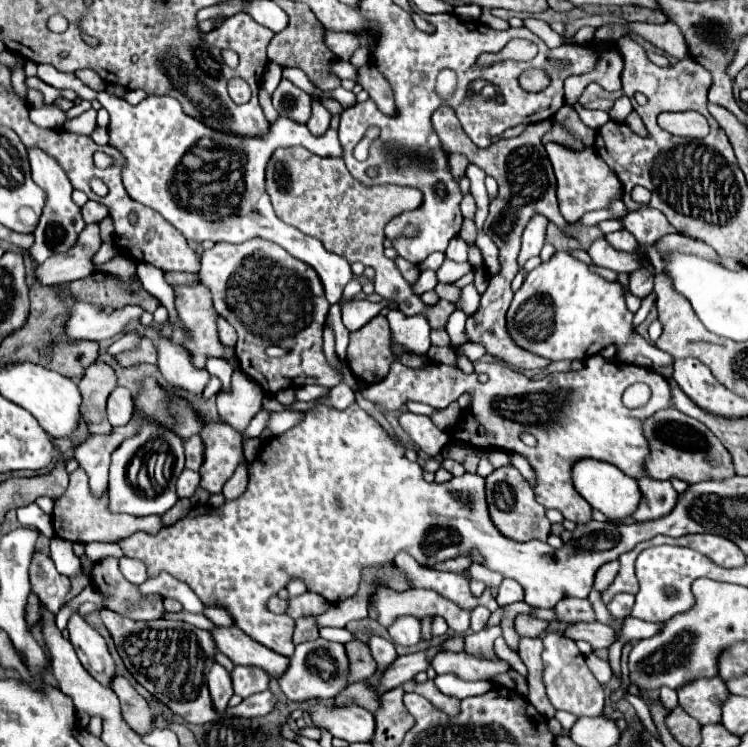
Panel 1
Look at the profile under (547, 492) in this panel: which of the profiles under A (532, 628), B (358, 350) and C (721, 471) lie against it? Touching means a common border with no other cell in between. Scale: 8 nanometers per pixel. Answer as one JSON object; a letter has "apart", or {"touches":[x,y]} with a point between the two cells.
{"A":"apart","B":{"touches":[404,365]},"C":{"touches":[647,439]}}

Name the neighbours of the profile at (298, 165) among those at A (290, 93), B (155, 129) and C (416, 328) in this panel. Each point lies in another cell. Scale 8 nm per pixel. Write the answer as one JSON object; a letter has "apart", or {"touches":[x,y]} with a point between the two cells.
{"A":"apart","B":{"touches":[287,223]},"C":{"touches":[415,315]}}

